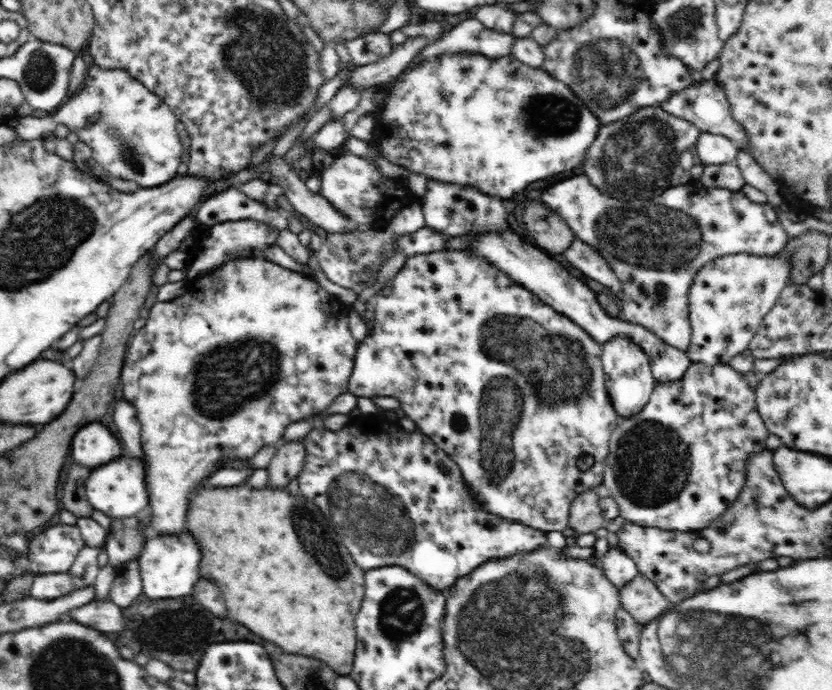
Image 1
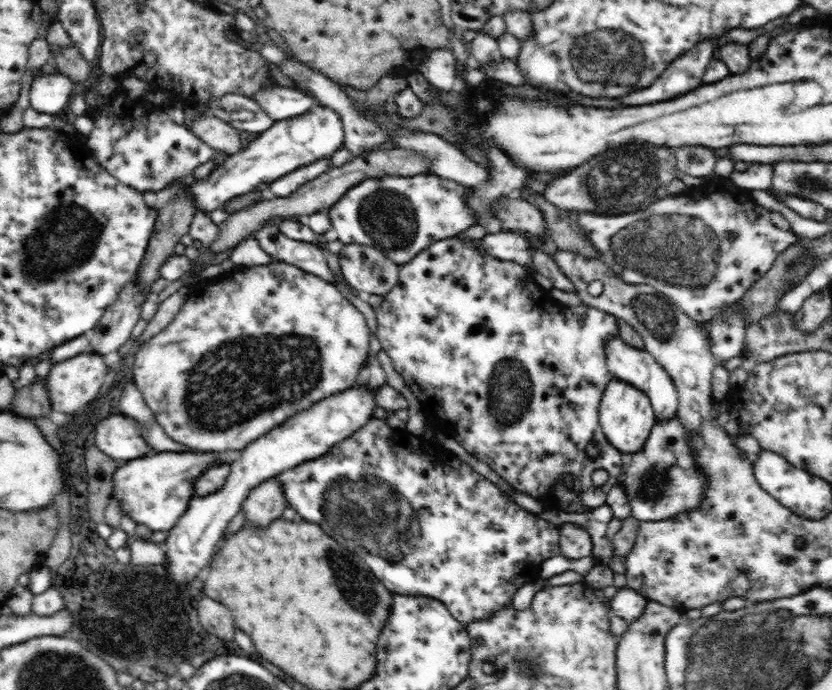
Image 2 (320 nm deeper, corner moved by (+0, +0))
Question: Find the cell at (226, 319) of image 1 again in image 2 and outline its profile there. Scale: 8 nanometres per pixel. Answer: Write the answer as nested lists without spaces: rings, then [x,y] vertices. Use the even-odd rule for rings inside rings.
[[[286,261],[272,262],[266,266],[253,265],[252,267],[238,266],[236,272],[218,280],[201,280],[189,287],[186,302],[182,309],[164,330],[160,330],[156,336],[144,342],[140,350],[135,354],[132,368],[134,384],[140,391],[150,410],[154,412],[158,424],[166,430],[172,440],[198,448],[200,452],[239,452],[246,448],[250,442],[264,436],[272,428],[280,426],[285,420],[294,416],[298,411],[306,410],[319,400],[344,392],[356,385],[360,369],[369,356],[368,344],[370,344],[370,330],[364,314],[359,312],[338,291],[336,285],[332,285],[314,274],[305,272],[287,263]]]

